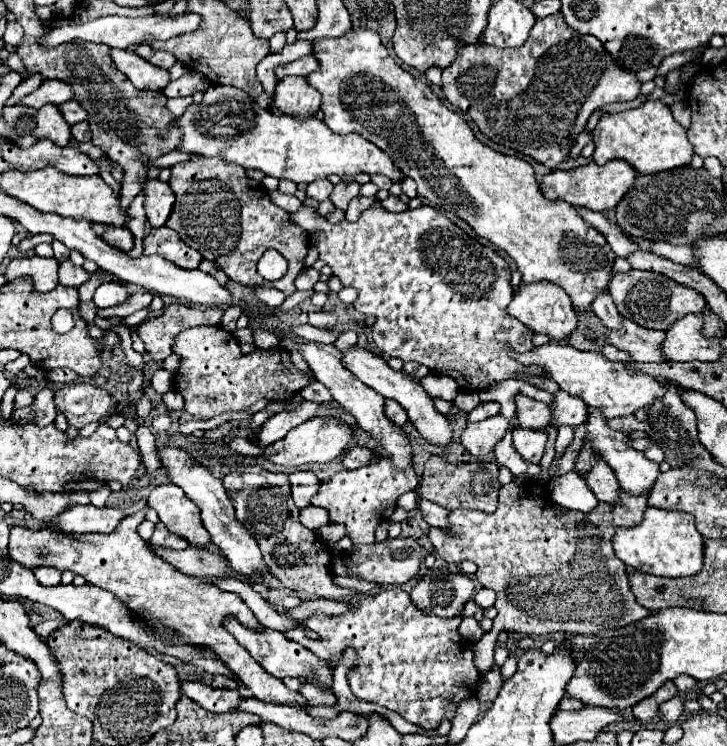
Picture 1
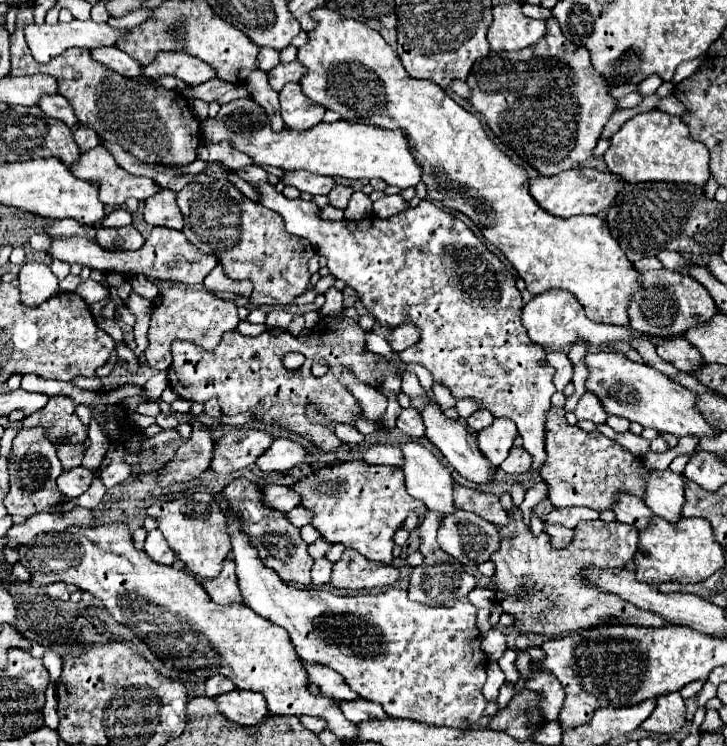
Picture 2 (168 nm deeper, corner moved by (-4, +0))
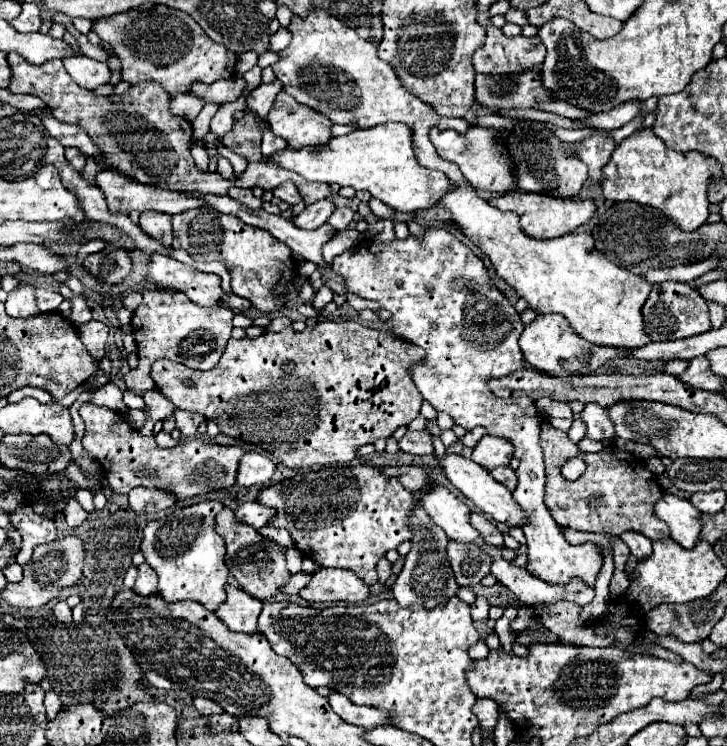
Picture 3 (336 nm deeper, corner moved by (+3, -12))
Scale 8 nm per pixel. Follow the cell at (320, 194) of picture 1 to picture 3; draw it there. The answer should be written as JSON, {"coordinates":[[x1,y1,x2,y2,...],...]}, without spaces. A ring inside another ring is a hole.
{"coordinates":[[292,182,278,184,278,186,272,190,272,194,274,194,274,196,278,196,280,200,288,202,290,206,292,206,292,204,298,204,298,202,302,202,302,198,298,196,298,190,294,188,294,184,292,184]]}

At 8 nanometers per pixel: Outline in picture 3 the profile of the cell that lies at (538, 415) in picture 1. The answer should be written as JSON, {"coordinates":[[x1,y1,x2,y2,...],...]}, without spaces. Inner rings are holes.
{"coordinates":[[542,424,540,432,540,446,544,452,544,466,546,466,546,494,544,502,554,516,558,526,580,530,580,532,600,532,600,534,612,534,620,536,622,532,634,530,656,540,670,538,668,526,664,520,660,520,654,514,654,504,662,498,664,490,652,474,644,460,638,460,634,454,618,450,616,446,606,446,600,452,584,454,584,460,588,460,588,468,576,482,564,480,560,474,562,464,568,458,574,458,578,454,578,446,568,438,568,434]]}

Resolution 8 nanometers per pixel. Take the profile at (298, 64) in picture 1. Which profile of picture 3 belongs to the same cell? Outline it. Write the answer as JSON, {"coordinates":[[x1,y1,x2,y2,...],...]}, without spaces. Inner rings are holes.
{"coordinates":[[270,82,270,84,260,84,258,88,250,90,248,96,246,96,246,108,256,112,260,118,266,118,266,114,270,112,272,108,272,102,274,102,274,96,282,90,282,86,276,82]]}

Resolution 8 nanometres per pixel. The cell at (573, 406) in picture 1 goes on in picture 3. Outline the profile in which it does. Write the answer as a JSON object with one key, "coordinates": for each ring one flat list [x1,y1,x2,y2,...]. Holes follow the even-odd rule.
{"coordinates":[[586,404,584,412,582,412,582,420,586,422,588,430,586,436,592,440,606,440,606,438,614,438,614,422,608,416,608,410,602,408,600,404]]}

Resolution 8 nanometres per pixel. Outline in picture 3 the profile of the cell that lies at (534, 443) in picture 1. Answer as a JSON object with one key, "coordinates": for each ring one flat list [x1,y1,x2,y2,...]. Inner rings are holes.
{"coordinates":[[498,466,494,470,490,470,492,478,500,484,504,484,510,492,516,488,516,472,510,468,510,466]]}

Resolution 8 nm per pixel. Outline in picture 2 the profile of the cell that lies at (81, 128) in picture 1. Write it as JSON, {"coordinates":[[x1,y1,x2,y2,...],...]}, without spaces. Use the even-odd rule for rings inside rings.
{"coordinates":[[77,126,73,130,73,138,75,138,75,142,77,142,77,146,79,146,81,152,87,152,87,150,91,150,91,148,95,148,95,146,101,144,99,136,91,128,85,128,85,126]]}

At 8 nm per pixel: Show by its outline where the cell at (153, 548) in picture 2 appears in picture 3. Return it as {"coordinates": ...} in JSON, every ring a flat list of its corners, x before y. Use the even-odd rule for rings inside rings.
{"coordinates":[[142,564,142,566,138,566,138,576,136,576,136,584,132,590,138,596,154,596,156,582,158,582,158,578,154,576,154,570,148,564]]}

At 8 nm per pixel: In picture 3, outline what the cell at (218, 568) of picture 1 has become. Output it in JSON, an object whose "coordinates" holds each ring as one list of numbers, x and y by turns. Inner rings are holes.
{"coordinates":[[226,586,226,594,228,594,226,602,216,612,218,618,232,630,246,634,260,634,258,616,264,604,232,586]]}

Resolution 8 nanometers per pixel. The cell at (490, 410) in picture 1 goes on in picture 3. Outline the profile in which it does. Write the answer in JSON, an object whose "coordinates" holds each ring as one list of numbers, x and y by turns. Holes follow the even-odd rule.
{"coordinates":[[474,428,474,430,468,430,460,440,462,440,462,444,464,444,464,446,474,448,474,446,480,442,480,438,482,438,482,436,486,436,486,430,484,430,484,428]]}

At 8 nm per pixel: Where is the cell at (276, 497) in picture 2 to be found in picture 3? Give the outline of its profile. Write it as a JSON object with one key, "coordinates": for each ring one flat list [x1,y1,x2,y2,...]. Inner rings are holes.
{"coordinates":[[246,502,246,504,242,504,242,506,238,506,234,510,234,516,242,524,248,524,248,526,254,526,254,528,262,528,274,516,274,510,258,504,258,502]]}

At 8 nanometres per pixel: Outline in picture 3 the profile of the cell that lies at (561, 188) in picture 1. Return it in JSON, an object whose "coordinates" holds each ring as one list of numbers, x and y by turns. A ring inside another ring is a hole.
{"coordinates":[[522,190,494,196,494,198,490,198,490,204,496,208,510,210,510,212,518,214,522,232,526,232,526,236,538,238,538,240,558,238,558,236,570,234,580,224,584,224,588,218,592,218,592,214,596,212,594,202,588,202,588,200,580,200,580,198,578,200,554,200,552,196,538,196,538,194,528,194]]}

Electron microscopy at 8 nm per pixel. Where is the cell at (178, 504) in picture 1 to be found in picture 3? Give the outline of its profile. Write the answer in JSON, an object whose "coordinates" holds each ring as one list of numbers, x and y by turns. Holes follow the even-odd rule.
{"coordinates":[[206,500,190,506,186,514,174,512,146,524,140,550,144,554,144,562,158,574,158,596,162,596,166,602,194,600,202,604,206,610,214,612,226,600,226,546,222,536,218,536,214,530,216,514,222,508,222,502]]}

